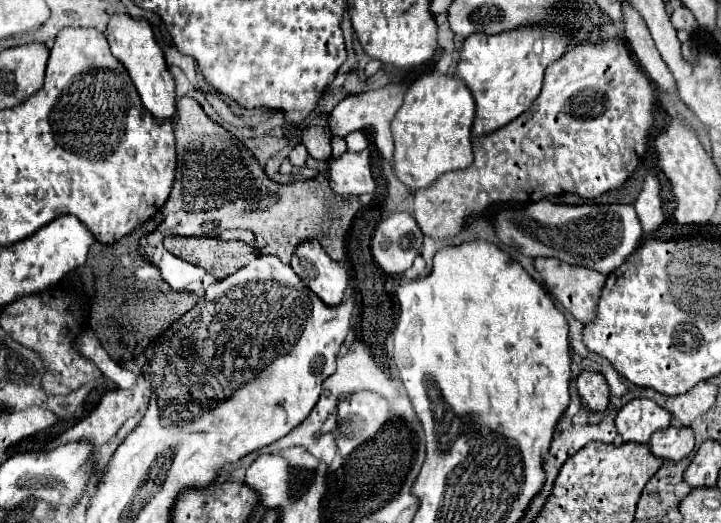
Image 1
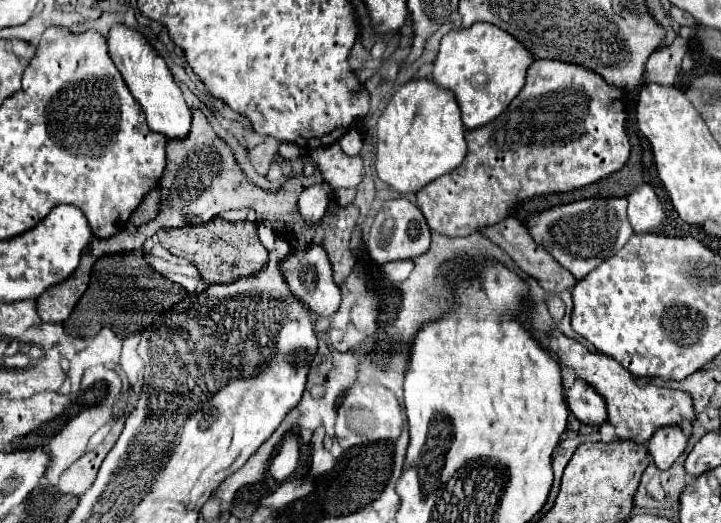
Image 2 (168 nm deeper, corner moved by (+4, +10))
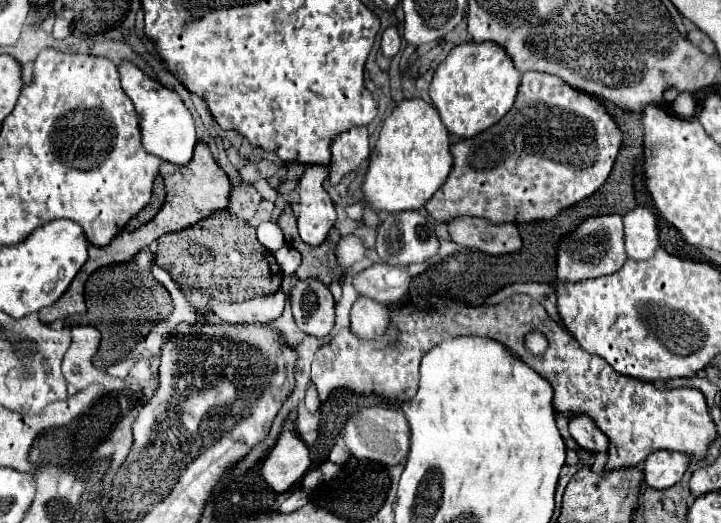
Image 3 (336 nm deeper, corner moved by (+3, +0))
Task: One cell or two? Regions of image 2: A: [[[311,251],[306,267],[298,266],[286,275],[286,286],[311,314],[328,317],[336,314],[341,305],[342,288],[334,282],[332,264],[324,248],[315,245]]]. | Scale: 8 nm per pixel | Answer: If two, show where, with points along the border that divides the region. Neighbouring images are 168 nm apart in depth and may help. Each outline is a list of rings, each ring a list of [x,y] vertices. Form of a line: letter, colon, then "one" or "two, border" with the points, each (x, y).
A: one

